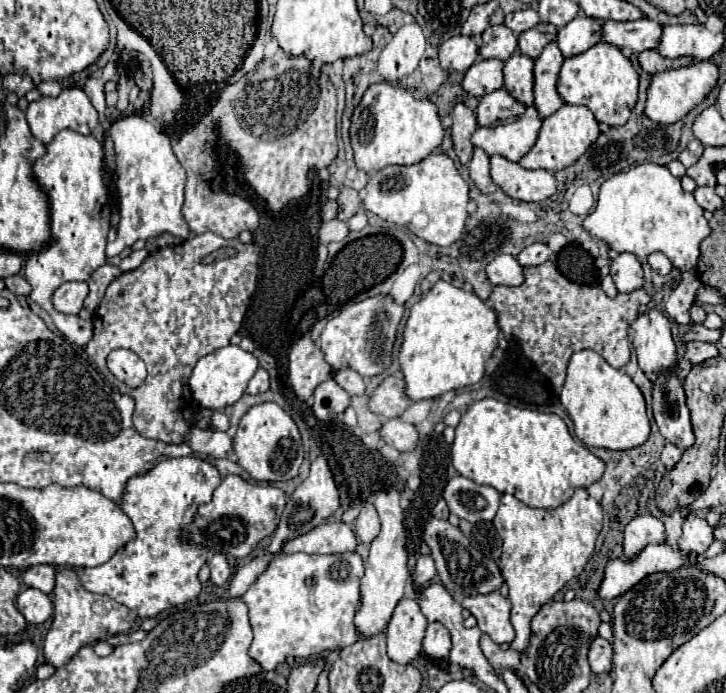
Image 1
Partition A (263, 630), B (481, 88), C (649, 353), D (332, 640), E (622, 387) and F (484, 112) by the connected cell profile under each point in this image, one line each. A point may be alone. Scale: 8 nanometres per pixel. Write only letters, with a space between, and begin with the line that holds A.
A D
B
C
E
F

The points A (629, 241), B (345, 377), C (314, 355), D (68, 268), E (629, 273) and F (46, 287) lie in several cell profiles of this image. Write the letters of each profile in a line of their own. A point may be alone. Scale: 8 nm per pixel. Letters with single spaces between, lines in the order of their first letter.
A
B
C
D F
E

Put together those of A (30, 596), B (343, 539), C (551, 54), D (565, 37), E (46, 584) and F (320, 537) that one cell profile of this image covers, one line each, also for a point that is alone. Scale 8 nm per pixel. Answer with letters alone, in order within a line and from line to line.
A
B F
C
D
E

